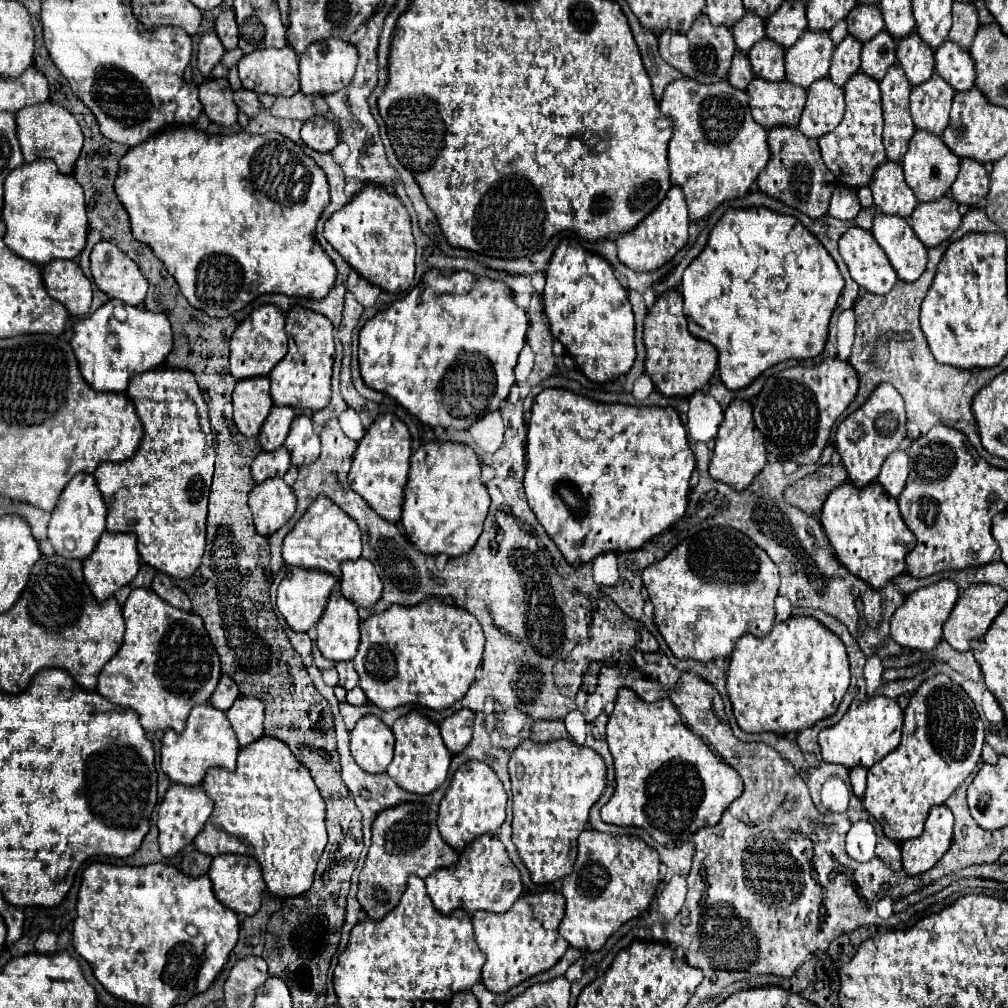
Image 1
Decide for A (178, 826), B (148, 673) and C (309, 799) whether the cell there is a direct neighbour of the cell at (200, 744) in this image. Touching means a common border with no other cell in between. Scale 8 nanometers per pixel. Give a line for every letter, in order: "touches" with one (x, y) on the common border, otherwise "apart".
A: touches (185, 785)
B: touches (186, 719)
C: touches (222, 767)

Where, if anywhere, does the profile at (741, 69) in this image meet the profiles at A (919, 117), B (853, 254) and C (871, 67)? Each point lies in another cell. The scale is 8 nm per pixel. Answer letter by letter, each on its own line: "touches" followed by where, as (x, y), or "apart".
A: apart
B: apart
C: apart

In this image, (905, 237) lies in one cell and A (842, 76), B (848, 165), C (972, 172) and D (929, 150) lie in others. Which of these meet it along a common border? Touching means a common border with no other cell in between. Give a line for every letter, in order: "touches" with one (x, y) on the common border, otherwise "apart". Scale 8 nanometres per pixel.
A: apart
B: apart
C: apart
D: apart

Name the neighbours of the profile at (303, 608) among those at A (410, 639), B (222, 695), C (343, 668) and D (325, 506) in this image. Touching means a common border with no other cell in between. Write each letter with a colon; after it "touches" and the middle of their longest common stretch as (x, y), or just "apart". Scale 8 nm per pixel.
A: apart
B: apart
C: apart
D: touches (315, 569)

